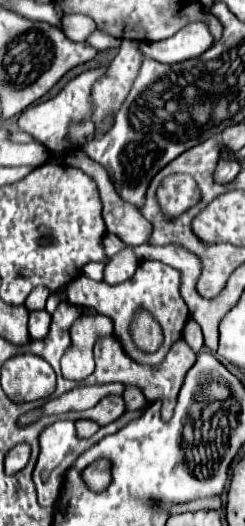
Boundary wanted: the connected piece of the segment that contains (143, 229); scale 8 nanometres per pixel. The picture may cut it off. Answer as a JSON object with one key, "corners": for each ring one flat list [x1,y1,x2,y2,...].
{"corners":[[73,150,71,154,67,154,65,164,81,168,97,182,103,202,103,220,107,224,107,232,119,236,129,246,145,244,151,238,151,222,147,222,137,208,129,206,115,194,115,188,111,186,111,180,107,178,103,166,91,162,91,158,83,154,83,150,77,152]]}

